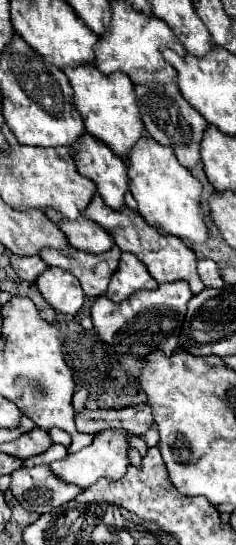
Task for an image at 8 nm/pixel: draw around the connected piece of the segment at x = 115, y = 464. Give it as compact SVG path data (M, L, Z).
M106 429L106 431L100 431L94 435L92 443L76 453L68 453L64 459L60 461L54 461L50 463L50 469L60 477L64 479L66 483L74 483L82 489L90 487L92 483L96 483L98 479L110 479L110 481L116 481L120 479L128 465L130 465L130 459L128 459L128 445L130 441L130 431L124 431L124 429Z

